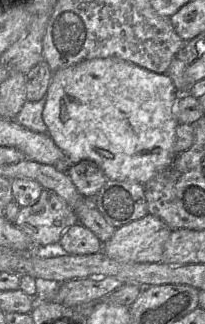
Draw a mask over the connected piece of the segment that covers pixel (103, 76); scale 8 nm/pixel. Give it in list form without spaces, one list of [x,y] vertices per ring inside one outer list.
[[[115,56],[86,60],[57,70],[45,95],[42,118],[47,133],[64,152],[70,164],[89,160],[98,165],[107,180],[144,184],[167,167],[174,157],[176,128],[174,108],[181,94],[167,74],[158,74]]]

